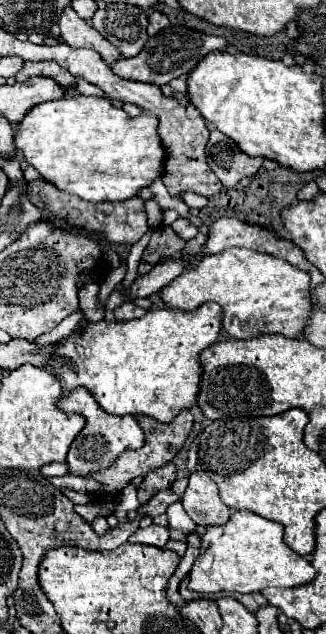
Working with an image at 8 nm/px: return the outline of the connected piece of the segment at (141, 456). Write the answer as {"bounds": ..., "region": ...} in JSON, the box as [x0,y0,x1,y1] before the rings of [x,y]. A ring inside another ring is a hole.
{"bounds":[93,410,193,496],"region":[[[181,410],[181,414],[177,414],[177,418],[173,418],[173,420],[175,422],[163,424],[163,422],[157,422],[155,418],[149,418],[149,416],[137,416],[137,422],[145,432],[145,446],[139,450],[133,450],[133,452],[123,452],[109,470],[101,470],[101,472],[93,474],[93,478],[105,486],[109,496],[117,496],[135,476],[147,476],[155,468],[165,466],[181,450],[187,434],[193,428],[193,416],[189,414],[189,410]]]}

